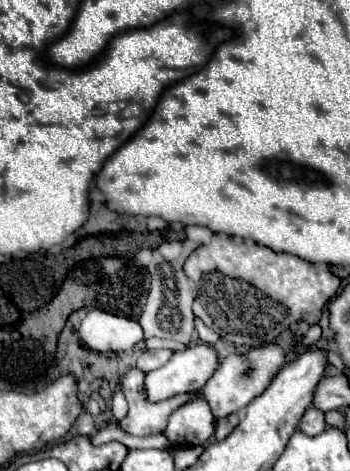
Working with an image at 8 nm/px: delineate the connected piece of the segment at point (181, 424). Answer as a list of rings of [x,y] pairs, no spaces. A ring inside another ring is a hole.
[[[192,398],[180,408],[176,408],[164,428],[172,448],[186,448],[204,444],[214,432],[214,414],[204,398]]]

